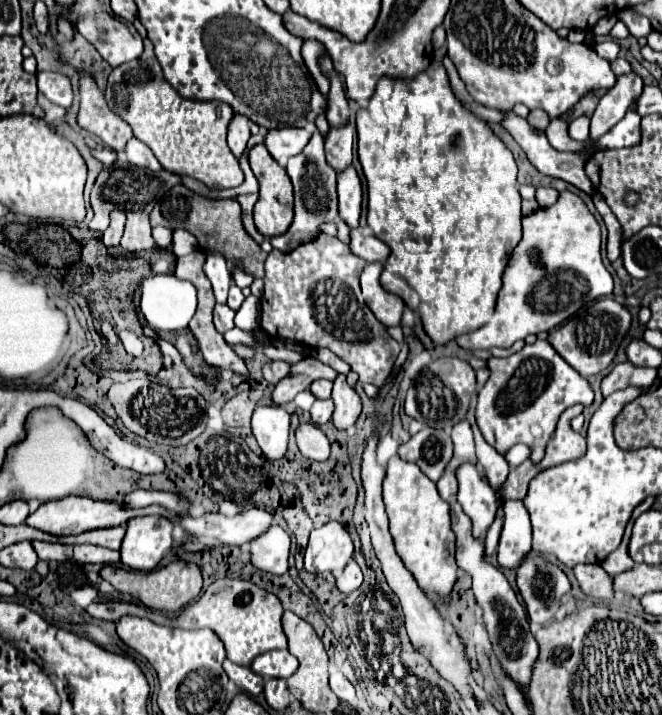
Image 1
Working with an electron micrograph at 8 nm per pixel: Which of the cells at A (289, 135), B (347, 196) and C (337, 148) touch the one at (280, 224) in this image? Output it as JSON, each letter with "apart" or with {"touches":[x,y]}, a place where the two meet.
{"A":{"touches":[271,155]},"B":"apart","C":"apart"}

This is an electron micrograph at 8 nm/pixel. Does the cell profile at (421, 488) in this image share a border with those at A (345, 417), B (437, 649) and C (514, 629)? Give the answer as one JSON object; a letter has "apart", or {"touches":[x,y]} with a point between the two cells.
{"A":"apart","B":{"touches":[399,555]},"C":{"touches":[449,515]}}

